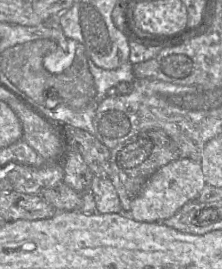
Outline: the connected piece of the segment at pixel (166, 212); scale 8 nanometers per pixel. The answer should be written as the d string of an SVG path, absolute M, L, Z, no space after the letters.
M188 158L173 160L160 167L146 180L131 202L132 218L139 222L156 222L170 218L188 201L197 198L205 185L201 162Z

